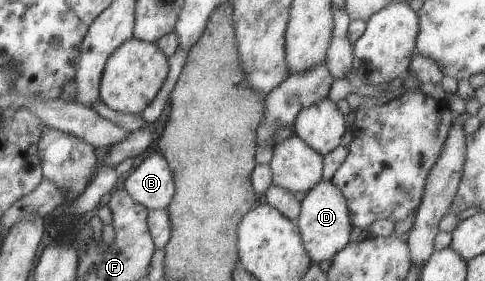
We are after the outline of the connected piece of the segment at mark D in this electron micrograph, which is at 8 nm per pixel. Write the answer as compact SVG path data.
M319 181L300 202L300 211L296 220L299 234L307 256L313 263L331 259L349 240L350 223L345 197L331 181Z

